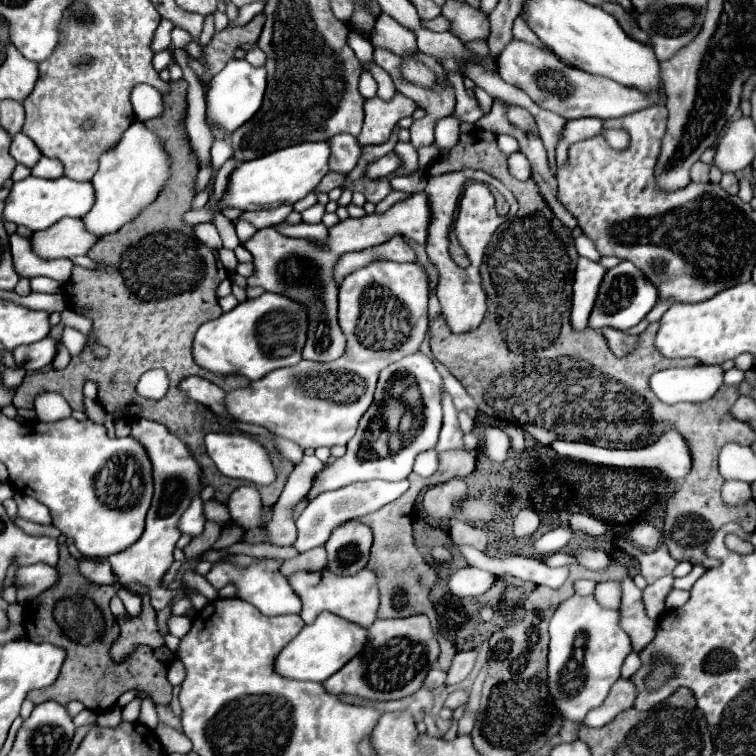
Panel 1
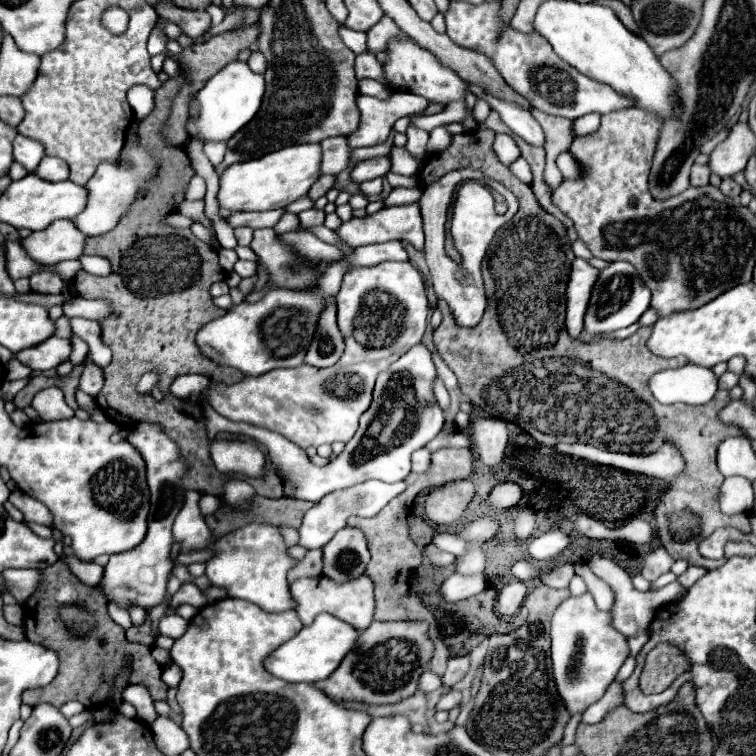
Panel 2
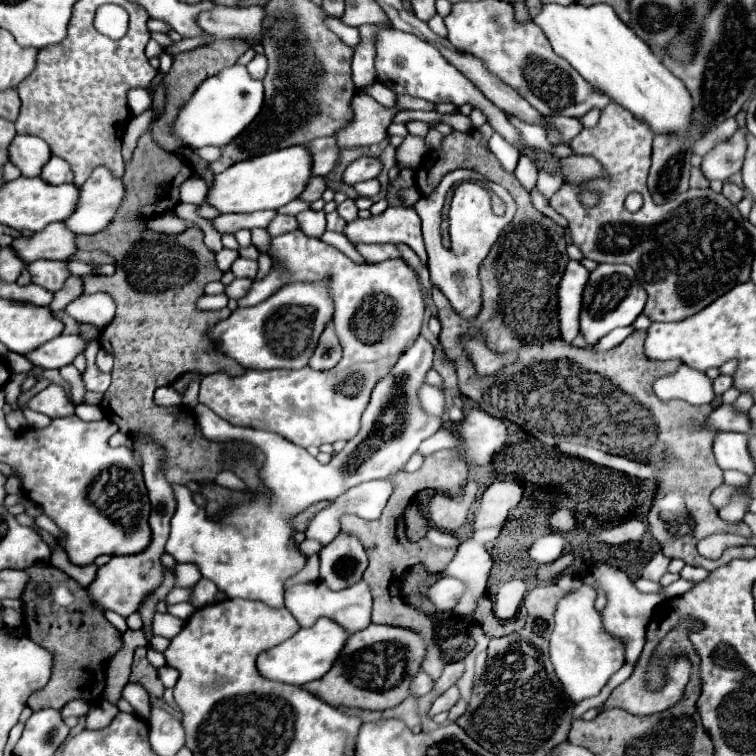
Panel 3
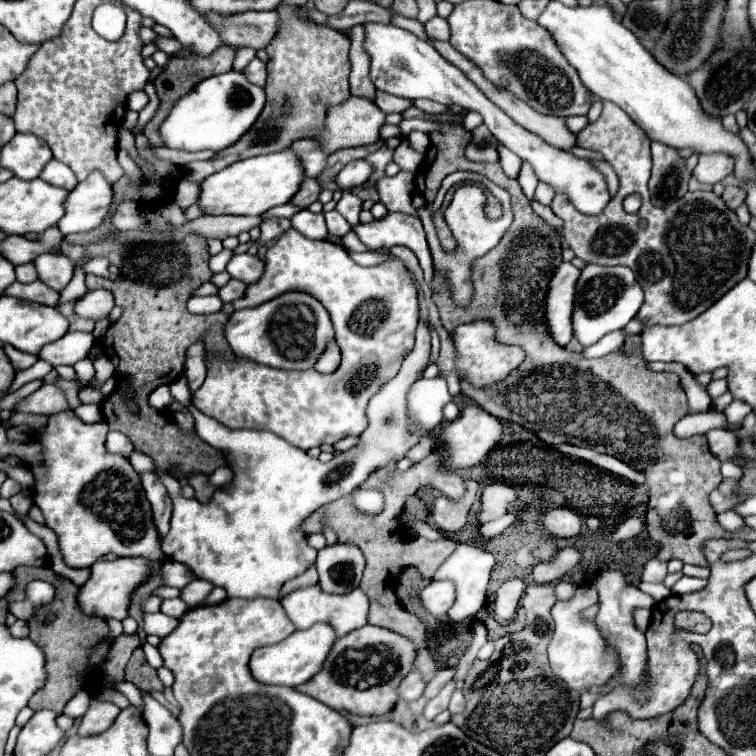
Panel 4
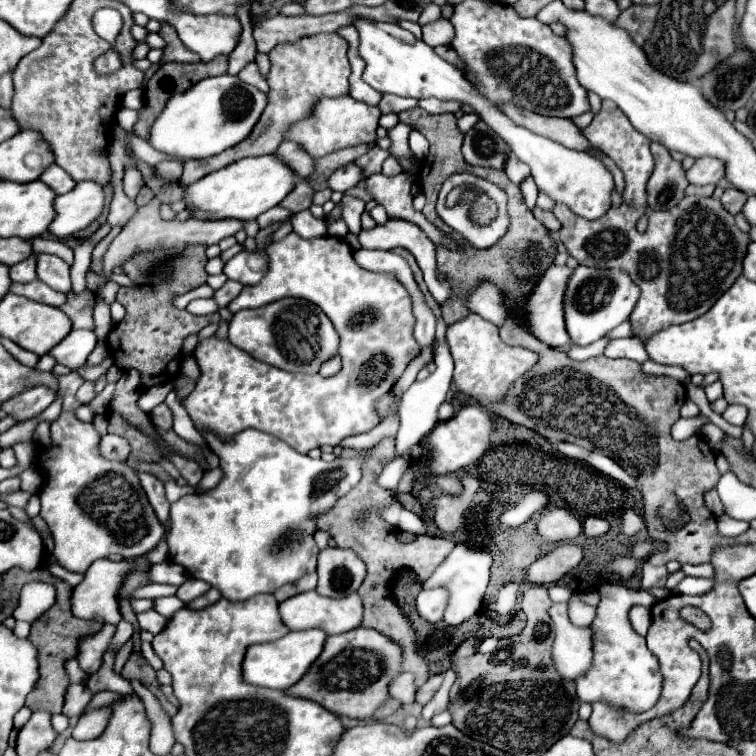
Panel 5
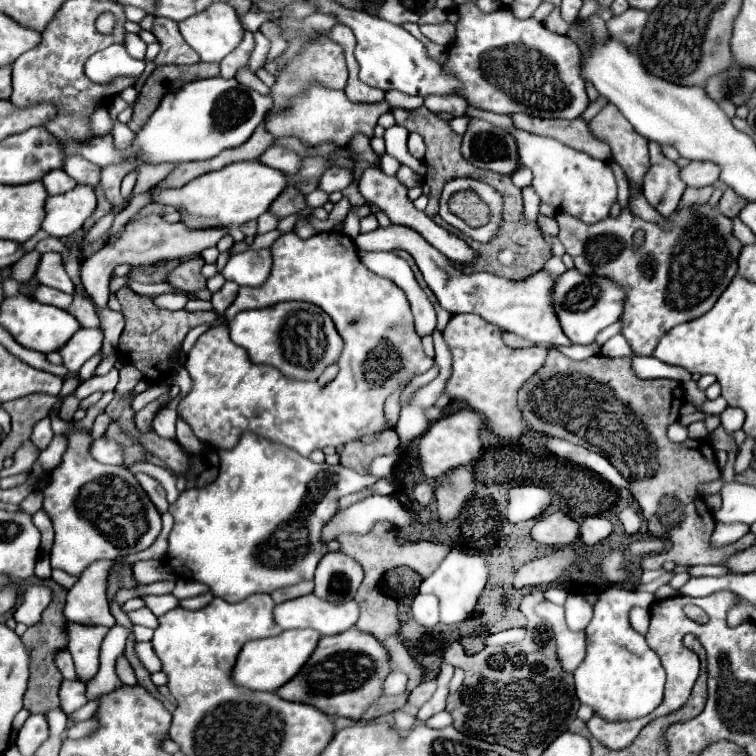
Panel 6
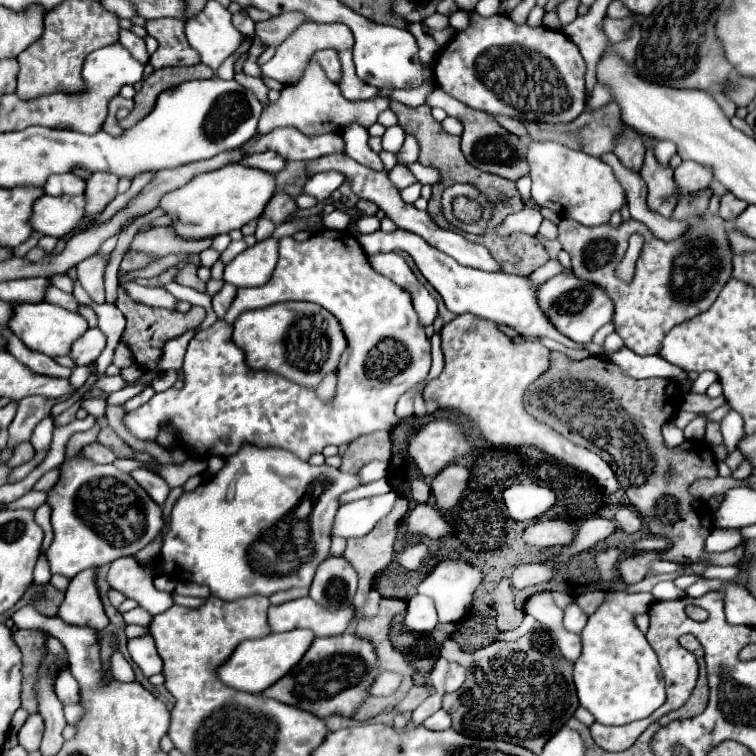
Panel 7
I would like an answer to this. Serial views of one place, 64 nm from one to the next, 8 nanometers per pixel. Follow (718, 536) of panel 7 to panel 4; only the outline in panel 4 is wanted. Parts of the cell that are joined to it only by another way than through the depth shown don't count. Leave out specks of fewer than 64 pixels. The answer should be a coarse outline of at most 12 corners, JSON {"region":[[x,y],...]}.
{"region":[[726,510],[718,514],[726,530],[738,530],[744,520],[738,512]]}

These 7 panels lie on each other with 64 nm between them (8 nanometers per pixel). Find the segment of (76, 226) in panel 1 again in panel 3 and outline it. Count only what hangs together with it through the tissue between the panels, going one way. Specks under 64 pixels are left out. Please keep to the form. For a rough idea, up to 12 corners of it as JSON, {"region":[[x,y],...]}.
{"region":[[64,222],[16,238],[12,248],[34,260],[68,260],[76,234]]}

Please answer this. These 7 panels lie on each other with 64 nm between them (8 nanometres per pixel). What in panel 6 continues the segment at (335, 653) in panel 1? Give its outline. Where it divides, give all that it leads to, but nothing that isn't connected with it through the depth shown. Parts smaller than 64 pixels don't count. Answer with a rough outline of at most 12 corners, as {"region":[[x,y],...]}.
{"region":[[320,632],[248,642],[232,678],[274,692],[300,672]]}

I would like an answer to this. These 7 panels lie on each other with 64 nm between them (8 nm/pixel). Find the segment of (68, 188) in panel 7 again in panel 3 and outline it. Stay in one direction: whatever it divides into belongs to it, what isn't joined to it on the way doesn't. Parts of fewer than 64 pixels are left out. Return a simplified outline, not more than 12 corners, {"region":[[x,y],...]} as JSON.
{"region":[[52,156],[40,178],[48,184],[70,184],[66,160]]}

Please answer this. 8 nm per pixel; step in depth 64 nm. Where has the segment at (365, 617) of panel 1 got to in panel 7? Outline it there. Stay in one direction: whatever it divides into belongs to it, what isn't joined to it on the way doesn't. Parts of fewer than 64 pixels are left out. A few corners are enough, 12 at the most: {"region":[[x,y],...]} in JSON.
{"region":[[310,596],[270,606],[272,632],[348,630],[356,608],[326,608]]}

